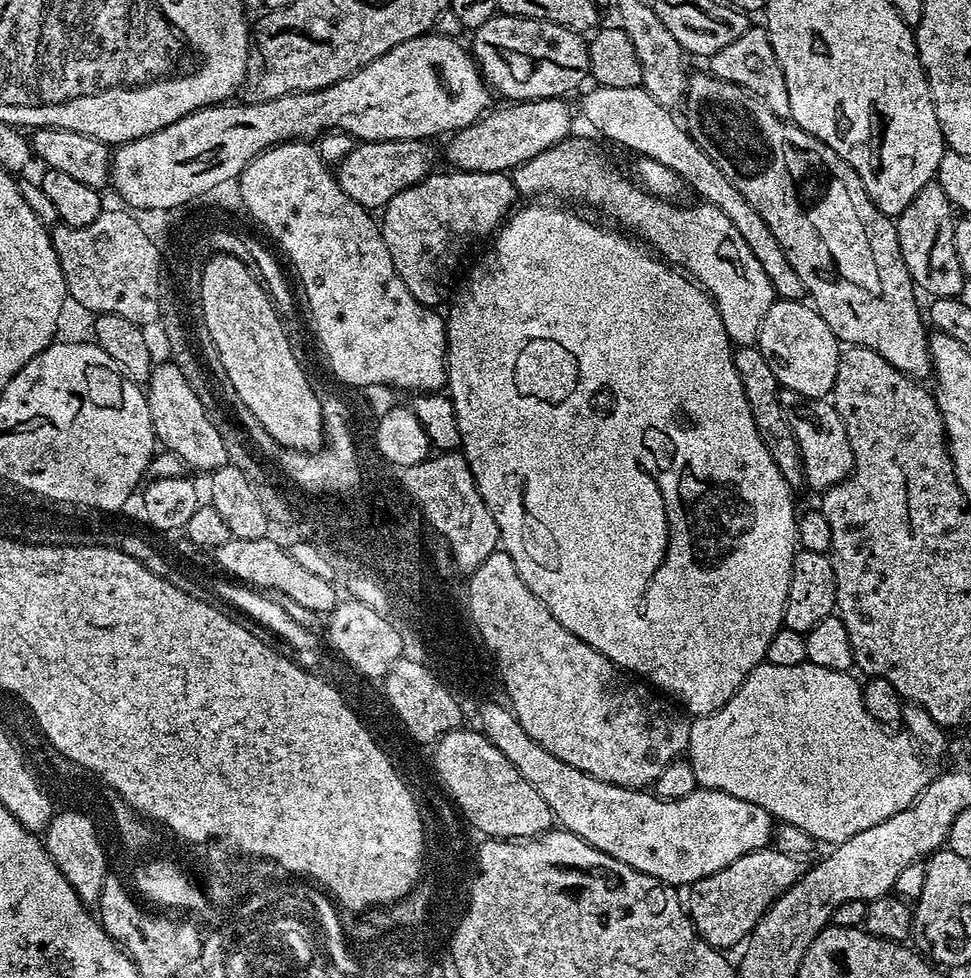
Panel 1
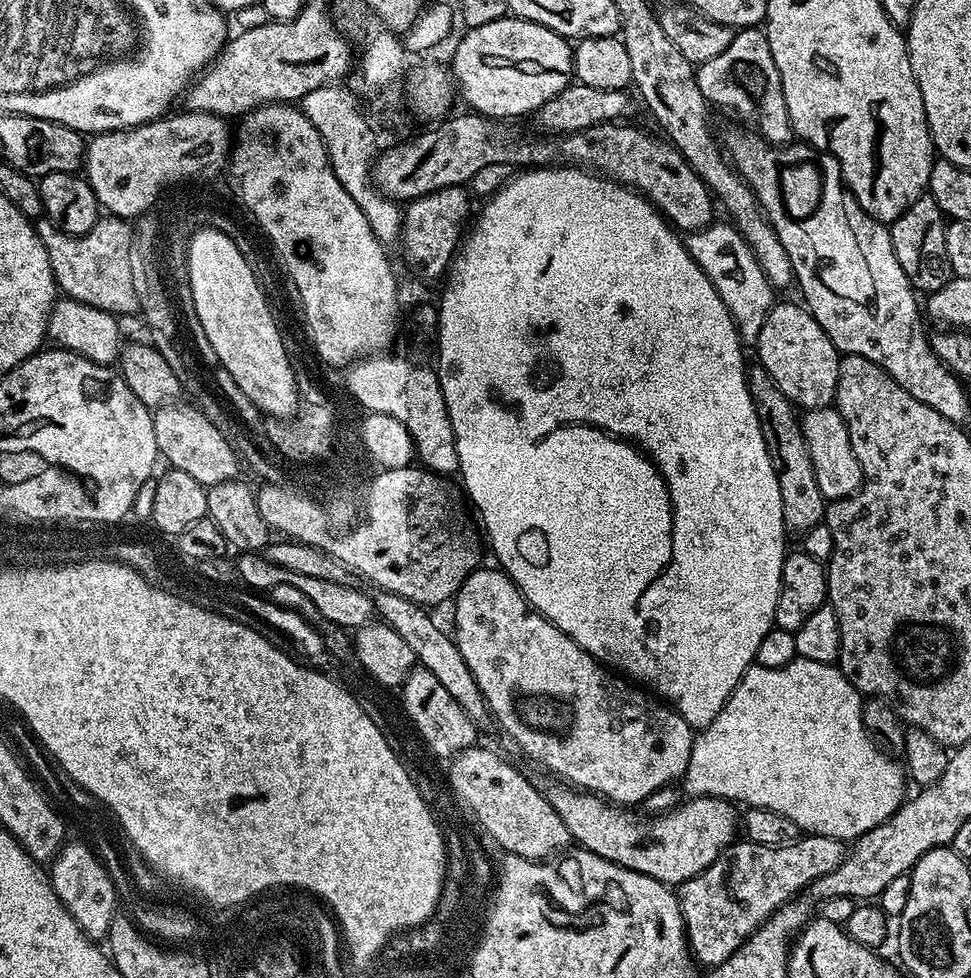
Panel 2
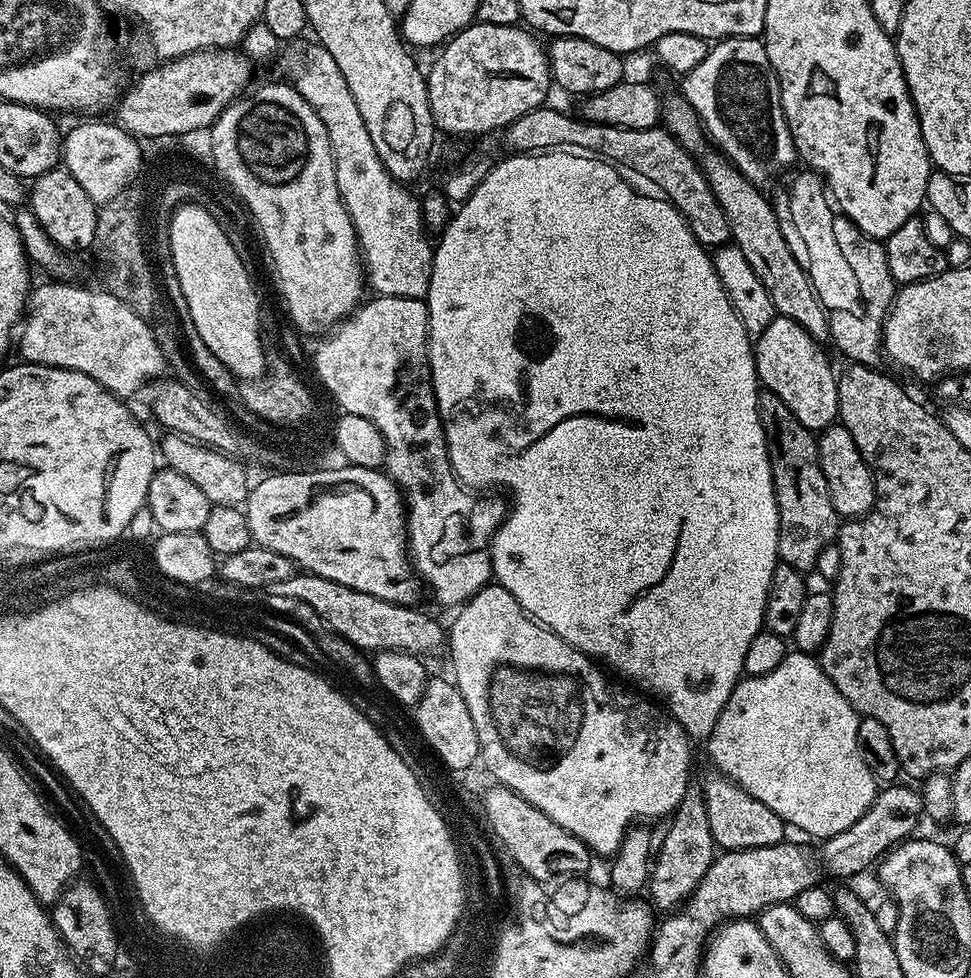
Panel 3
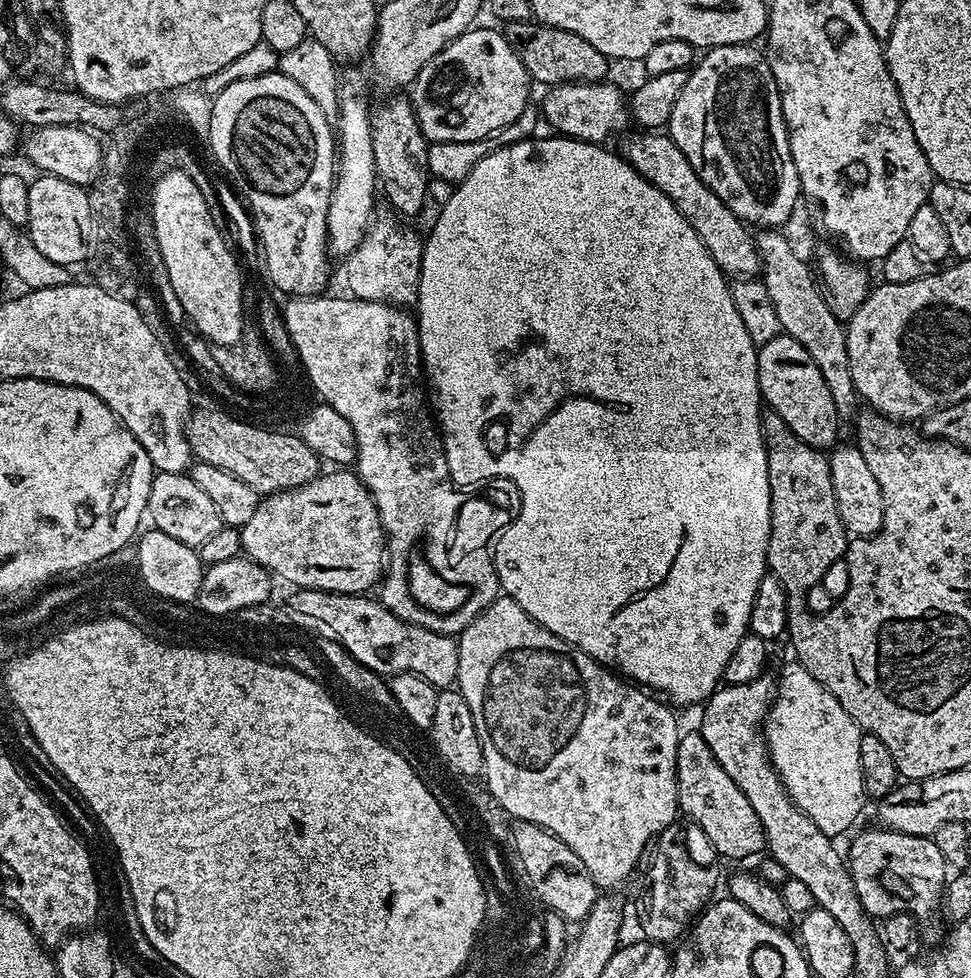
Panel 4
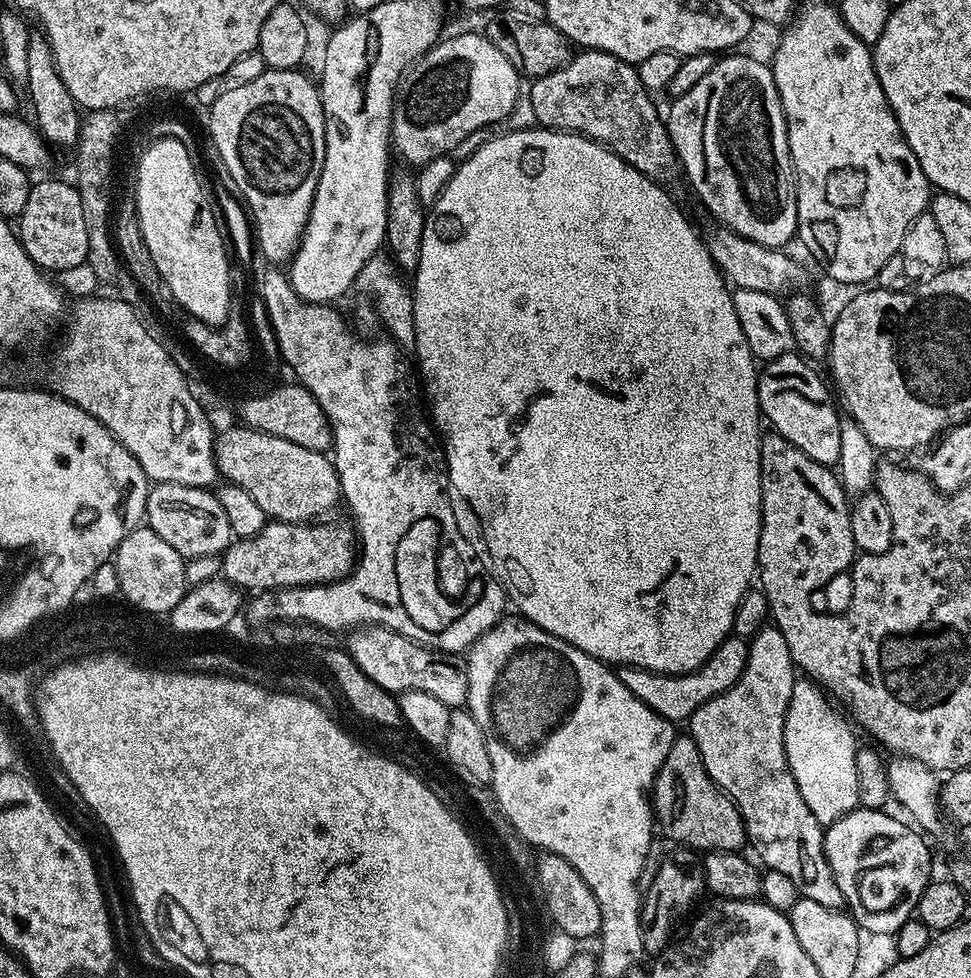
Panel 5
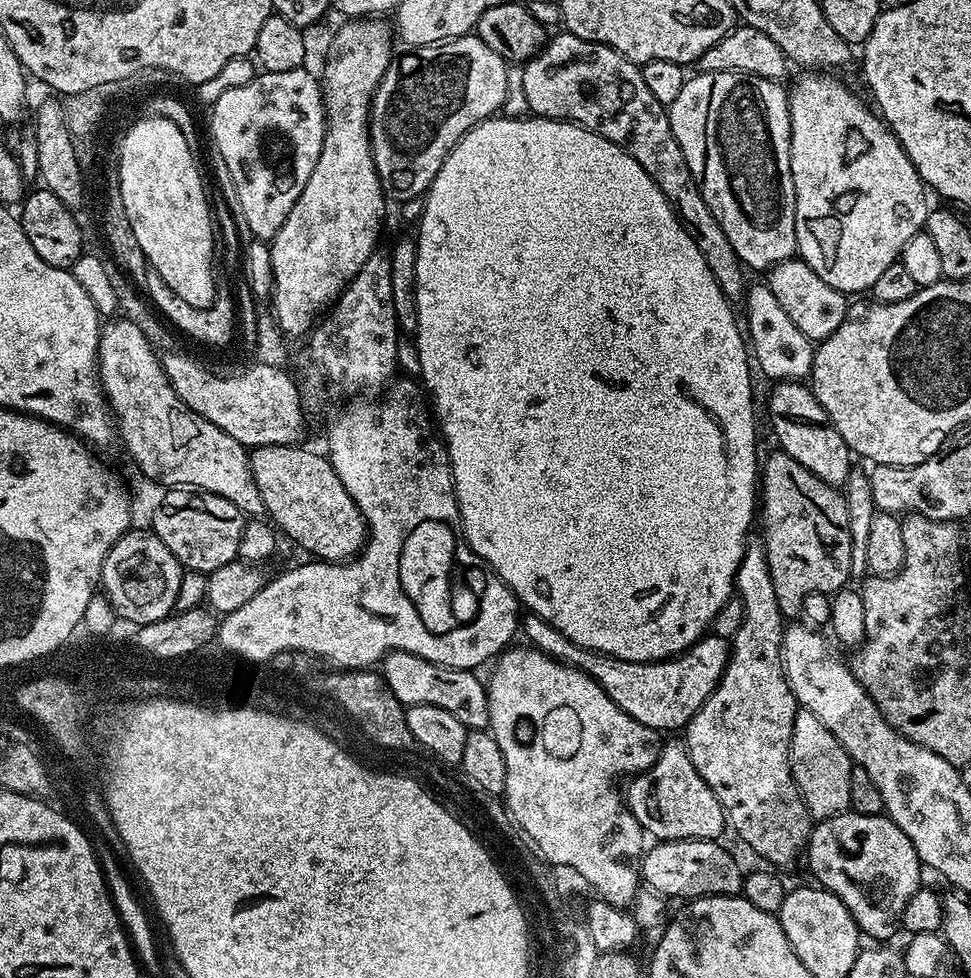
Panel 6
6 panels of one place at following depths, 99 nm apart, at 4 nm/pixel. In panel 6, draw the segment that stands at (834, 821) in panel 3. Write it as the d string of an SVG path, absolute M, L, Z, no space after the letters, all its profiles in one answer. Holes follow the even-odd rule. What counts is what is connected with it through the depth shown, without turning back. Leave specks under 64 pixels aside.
M798 718L792 731L792 776L800 787L802 798L809 812L816 818L837 816L840 812L849 811L850 774L854 767L846 749L822 724L813 718Z

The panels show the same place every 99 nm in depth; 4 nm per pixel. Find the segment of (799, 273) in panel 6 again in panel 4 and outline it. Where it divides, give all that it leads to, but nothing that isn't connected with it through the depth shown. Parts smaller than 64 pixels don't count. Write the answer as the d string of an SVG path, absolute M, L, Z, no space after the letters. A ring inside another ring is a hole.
M636 130L633 136L627 136L623 137L624 159L632 165L633 170L642 174L642 178L646 178L658 190L662 190L662 194L666 194L666 198L670 198L674 206L678 206L678 214L682 214L682 218L686 218L686 222L694 226L698 238L702 238L702 246L710 250L710 258L714 258L714 262L725 276L755 277L760 270L760 255L749 225L738 219L722 202L722 198L718 198L718 194L714 194L714 190L710 190L710 186L706 186L706 182L702 182L698 174L694 174L694 166L686 162L686 154L678 150L671 136L656 130Z

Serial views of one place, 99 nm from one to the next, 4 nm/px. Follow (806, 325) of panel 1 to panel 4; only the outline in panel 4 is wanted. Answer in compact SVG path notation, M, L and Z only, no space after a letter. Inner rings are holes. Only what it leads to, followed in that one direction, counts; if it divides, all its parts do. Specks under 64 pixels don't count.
M783 334L770 338L770 342L759 345L756 369L763 403L780 415L786 426L802 438L802 442L821 450L831 449L837 443L836 435L840 432L842 421L834 406L834 398L830 398L826 378L822 378L818 366L814 366L810 354L802 350L799 342Z

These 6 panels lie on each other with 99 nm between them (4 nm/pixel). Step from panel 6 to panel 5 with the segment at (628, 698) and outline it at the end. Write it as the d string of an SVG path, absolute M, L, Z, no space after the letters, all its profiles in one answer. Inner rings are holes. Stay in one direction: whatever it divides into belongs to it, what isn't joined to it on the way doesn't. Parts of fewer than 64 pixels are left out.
M730 634L710 654L710 658L700 668L693 672L681 672L679 676L669 676L666 672L651 672L648 668L634 668L624 666L619 669L620 680L650 710L654 710L664 720L677 722L676 720L691 721L697 708L701 708L706 701L730 690L738 678L742 678L742 670L746 670L746 658L748 657L749 641L745 637Z

